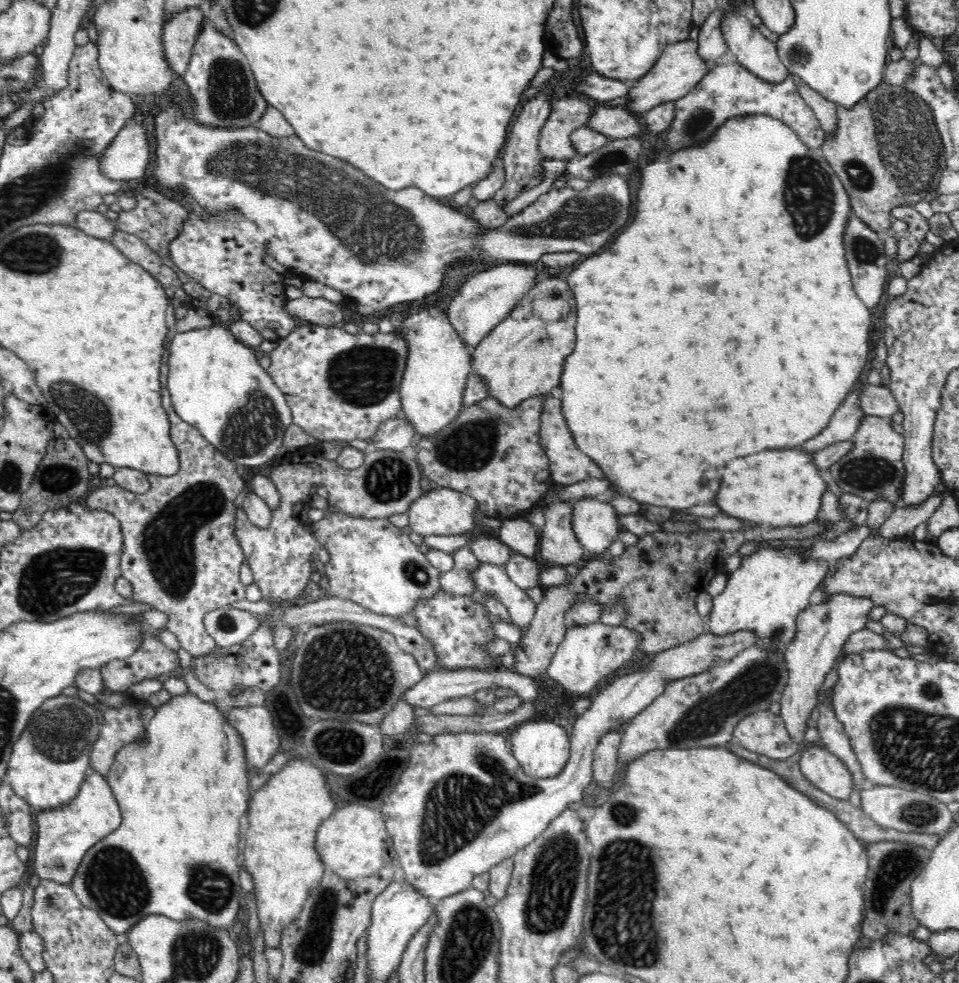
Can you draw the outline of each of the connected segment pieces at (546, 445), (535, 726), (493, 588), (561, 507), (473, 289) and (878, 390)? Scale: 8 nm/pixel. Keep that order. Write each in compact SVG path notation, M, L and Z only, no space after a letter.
M556 393L547 395L546 400L543 402L540 414L539 437L541 447L549 459L549 469L553 482L570 486L570 484L576 484L576 482L582 482L582 480L588 480L588 478L597 478L598 480L605 478L591 458L582 453L582 450L575 443L562 412L562 401Z
M554 718L522 722L507 732L508 740L521 769L532 777L558 776L570 758L570 741L566 728L560 727Z
M482 563L471 578L475 582L475 591L471 596L478 605L485 607L484 598L490 594L506 606L512 622L521 628L526 628L532 622L537 610L536 604L525 590L518 588L508 577L503 565Z
M563 500L553 501L548 504L549 509L544 511L545 525L542 527L541 535L538 536L538 550L540 556L548 563L552 562L558 566L568 566L568 564L578 564L584 558L585 550L579 543L575 535L572 522L572 507Z
M498 261L490 268L466 276L458 292L450 298L447 317L456 333L468 347L475 348L500 322L512 312L515 304L536 284L538 271L532 262Z
M868 382L866 383L859 392L860 409L870 416L891 419L899 410L892 392L884 385L872 386Z

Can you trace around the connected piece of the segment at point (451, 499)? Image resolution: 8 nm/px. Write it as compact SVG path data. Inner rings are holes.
M452 488L432 489L428 492L423 492L422 496L418 497L410 505L407 510L409 518L409 527L411 532L420 534L420 536L454 536L455 534L462 535L468 530L474 528L477 514L477 502L466 493L456 492Z

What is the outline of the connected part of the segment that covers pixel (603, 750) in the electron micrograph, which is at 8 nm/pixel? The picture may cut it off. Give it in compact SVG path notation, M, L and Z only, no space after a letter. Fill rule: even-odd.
M616 728L607 732L598 741L592 756L592 781L610 789L614 783L614 774L618 768L616 754L622 744L623 728Z

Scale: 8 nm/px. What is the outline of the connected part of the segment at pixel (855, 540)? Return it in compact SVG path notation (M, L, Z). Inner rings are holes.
M867 524L858 525L853 531L830 540L829 543L816 539L814 546L809 550L809 556L821 556L822 560L828 560L832 566L842 556L852 556L858 544L866 538L873 530Z

